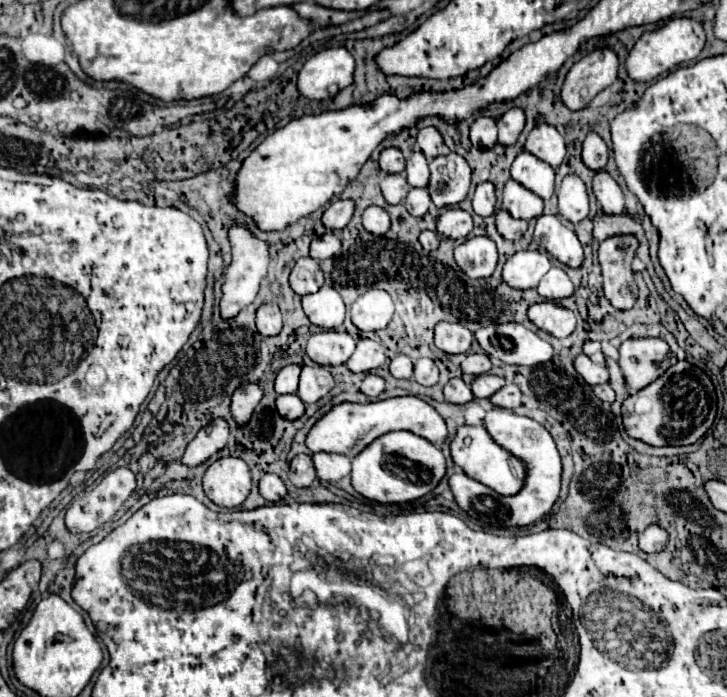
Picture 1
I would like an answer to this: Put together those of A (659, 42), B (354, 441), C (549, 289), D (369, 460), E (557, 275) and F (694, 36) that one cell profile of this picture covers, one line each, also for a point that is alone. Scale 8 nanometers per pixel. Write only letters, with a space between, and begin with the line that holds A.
A F
B
C E
D

